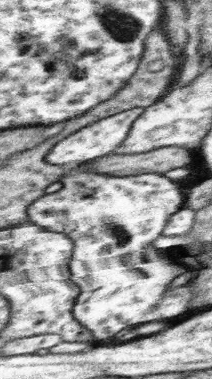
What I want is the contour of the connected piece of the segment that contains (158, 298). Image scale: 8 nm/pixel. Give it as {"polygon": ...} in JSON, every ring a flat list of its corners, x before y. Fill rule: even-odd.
{"polygon":[[79,169,65,177,65,185,60,190,47,194,31,204,31,220,57,233,67,233,75,239,75,255,71,264,73,278,81,286,81,296,74,313,83,326,86,326,96,338,111,339,117,333,135,328,151,321,173,319,190,309,195,297,191,287,181,287,177,291,169,291,171,283,189,271,189,267,171,259,165,259,157,241,165,233,171,218,187,205,187,185,183,181,173,181,163,173,145,173,135,177,115,177,107,173,95,173,91,169]]}

